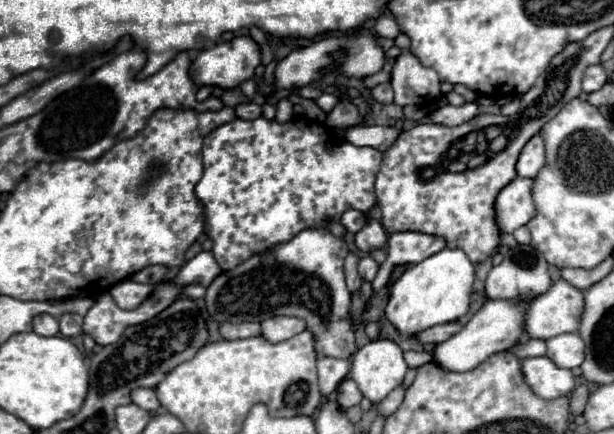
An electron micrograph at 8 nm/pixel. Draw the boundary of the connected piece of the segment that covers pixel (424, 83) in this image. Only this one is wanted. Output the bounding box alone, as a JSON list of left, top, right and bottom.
[392,52,442,106]

